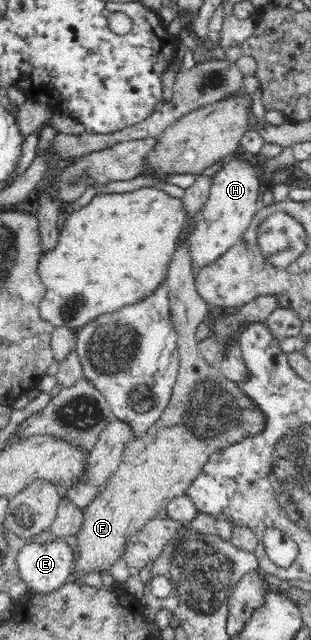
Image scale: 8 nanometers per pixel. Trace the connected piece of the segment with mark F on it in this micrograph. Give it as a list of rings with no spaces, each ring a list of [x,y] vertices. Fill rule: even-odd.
[[[199,176],[192,186],[184,190],[182,206],[186,212],[186,223],[181,230],[183,233],[174,247],[174,253],[170,257],[166,271],[165,285],[169,292],[171,322],[177,331],[177,348],[179,353],[179,375],[176,379],[176,387],[168,407],[163,411],[162,417],[143,436],[132,437],[125,445],[120,465],[112,474],[112,477],[102,487],[100,493],[83,509],[82,527],[74,535],[76,540],[76,558],[72,561],[71,584],[82,584],[82,579],[88,573],[111,573],[111,568],[122,559],[125,554],[127,543],[143,529],[145,523],[157,516],[157,513],[170,503],[176,496],[184,496],[185,491],[192,485],[192,481],[198,477],[208,457],[218,448],[229,444],[236,444],[250,435],[260,433],[264,427],[264,414],[252,404],[252,400],[240,390],[236,382],[224,378],[224,375],[216,369],[215,365],[209,364],[201,355],[197,339],[197,327],[208,316],[212,309],[211,305],[200,298],[196,292],[195,277],[192,267],[190,251],[190,235],[194,231],[196,219],[205,206],[209,197],[211,178]]]

